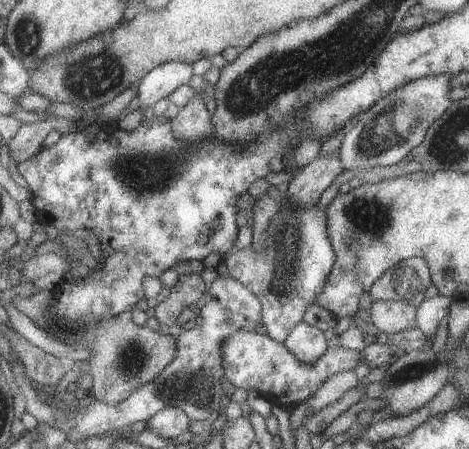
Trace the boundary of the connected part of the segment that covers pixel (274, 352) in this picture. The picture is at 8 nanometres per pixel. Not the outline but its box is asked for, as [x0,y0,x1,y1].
[222,330,399,409]

